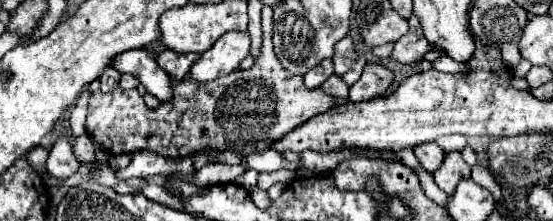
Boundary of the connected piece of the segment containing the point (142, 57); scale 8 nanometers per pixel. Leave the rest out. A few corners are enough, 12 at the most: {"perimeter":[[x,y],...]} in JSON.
{"perimeter":[[144,48],[116,56],[116,70],[136,76],[162,104],[174,98],[172,78]]}

